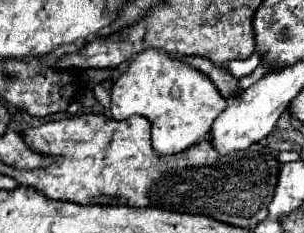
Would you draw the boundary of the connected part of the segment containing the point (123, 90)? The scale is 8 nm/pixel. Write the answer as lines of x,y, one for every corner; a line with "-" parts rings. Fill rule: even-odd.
146,49
136,55
128,63
128,71
122,73
112,85
112,117
126,119
132,115
144,115
152,123
152,147
160,155
186,151
206,139
212,123
224,107
226,99
202,71
178,61
166,51
156,49

